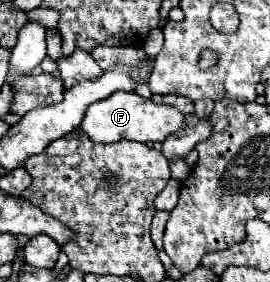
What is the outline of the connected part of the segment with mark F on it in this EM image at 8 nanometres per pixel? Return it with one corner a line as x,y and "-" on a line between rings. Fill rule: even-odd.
119,91
103,101
91,103
79,125
79,131
87,135
93,143
119,143
121,139
131,139
139,143
161,143
167,135
183,127
185,117
179,115
175,107
155,105
151,99
141,99
137,93

